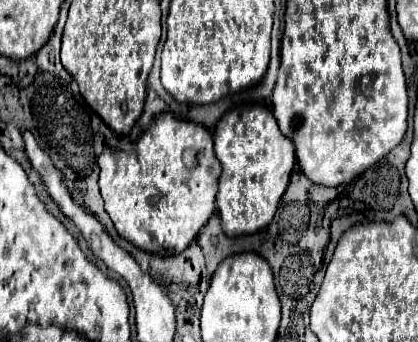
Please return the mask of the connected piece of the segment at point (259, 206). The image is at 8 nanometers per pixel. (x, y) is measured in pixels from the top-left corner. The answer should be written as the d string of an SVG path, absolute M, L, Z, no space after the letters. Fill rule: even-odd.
M252 105L244 111L230 109L216 123L214 147L222 165L216 207L224 233L238 237L264 229L272 221L296 165L294 143L280 133L278 121L266 105Z

